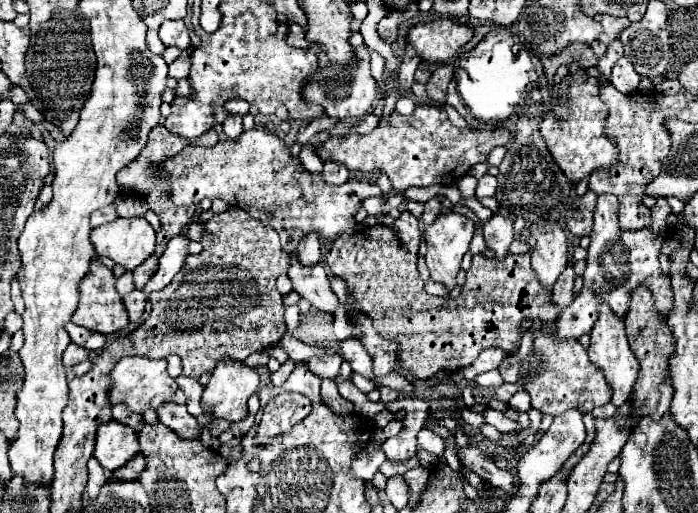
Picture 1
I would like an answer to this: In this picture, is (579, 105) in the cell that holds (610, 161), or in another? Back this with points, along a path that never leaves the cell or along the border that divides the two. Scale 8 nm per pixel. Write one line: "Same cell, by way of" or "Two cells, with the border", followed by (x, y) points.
Same cell, by way of (605, 158), (586, 151)

